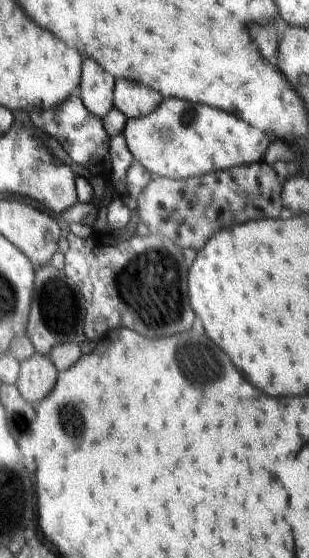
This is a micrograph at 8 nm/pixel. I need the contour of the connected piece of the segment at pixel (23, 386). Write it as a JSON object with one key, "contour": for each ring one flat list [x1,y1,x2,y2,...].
{"contour":[[35,353,29,360,20,362,17,390,25,402,35,406,53,390,57,378,58,372,49,355]]}

